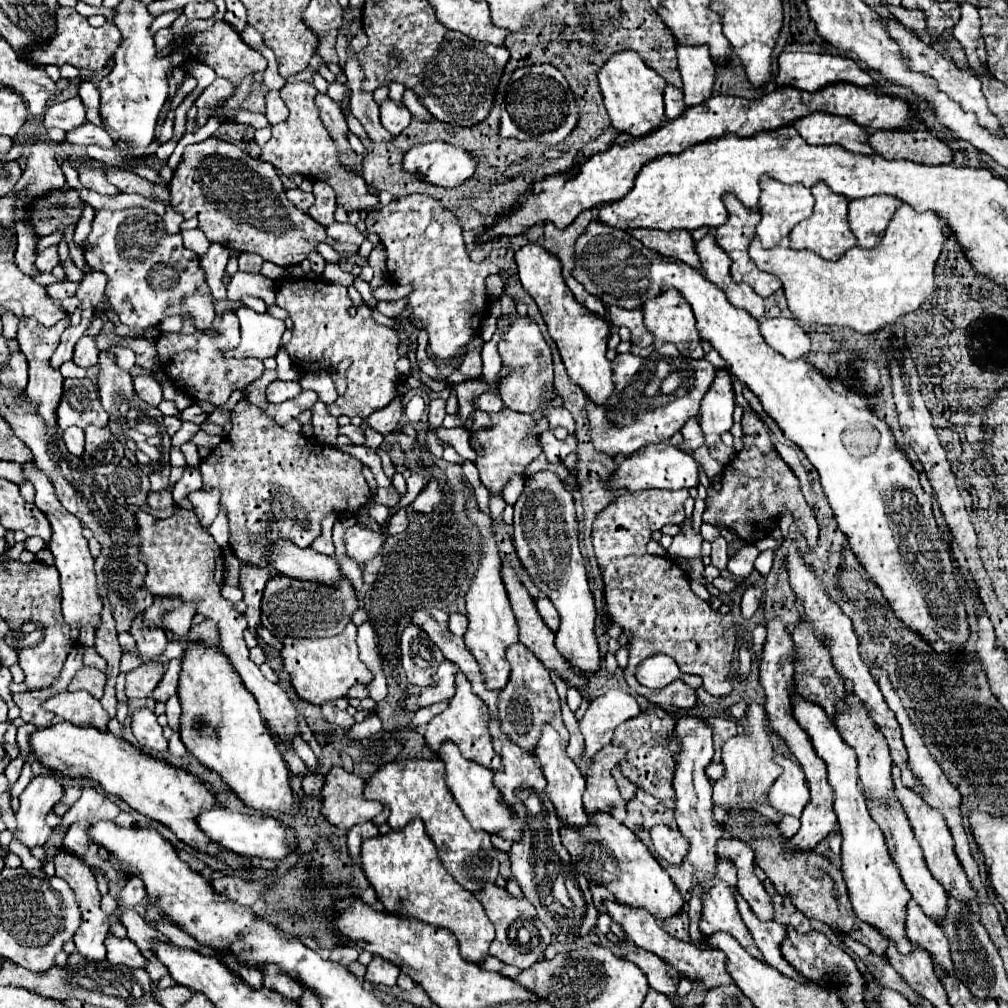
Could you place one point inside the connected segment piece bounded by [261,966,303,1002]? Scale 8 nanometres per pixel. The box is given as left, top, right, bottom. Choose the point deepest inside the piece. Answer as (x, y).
(274, 980)

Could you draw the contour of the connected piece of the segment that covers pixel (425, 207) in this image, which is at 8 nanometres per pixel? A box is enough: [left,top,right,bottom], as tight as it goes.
[371,194,499,360]

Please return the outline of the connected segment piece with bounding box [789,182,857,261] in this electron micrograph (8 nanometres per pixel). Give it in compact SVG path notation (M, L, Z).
M815 184L811 188L813 192L813 198L815 198L815 210L813 210L813 216L799 222L793 230L791 230L791 246L801 250L801 248L807 248L807 250L813 251L819 254L822 258L827 260L838 260L846 251L847 248L855 246L857 240L847 224L847 198L845 196L839 196L835 192L831 192L825 184Z

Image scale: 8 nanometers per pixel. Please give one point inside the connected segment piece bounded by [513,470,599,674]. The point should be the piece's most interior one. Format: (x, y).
(545, 532)

